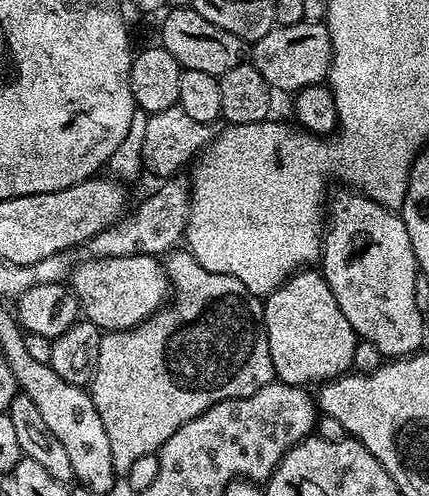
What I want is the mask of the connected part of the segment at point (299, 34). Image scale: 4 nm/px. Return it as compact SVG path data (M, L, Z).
M320 21L298 25L275 26L266 37L255 40L250 47L250 62L266 77L268 86L277 92L295 93L310 85L325 82L332 68L332 42L327 26Z

